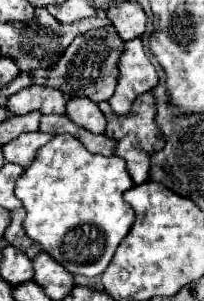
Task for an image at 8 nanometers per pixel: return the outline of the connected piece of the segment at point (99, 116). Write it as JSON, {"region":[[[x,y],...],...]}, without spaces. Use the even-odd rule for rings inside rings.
{"region":[[[72,97],[66,105],[66,115],[80,127],[92,131],[92,133],[104,133],[106,129],[106,117],[98,109],[94,101],[88,101],[86,97]]]}

